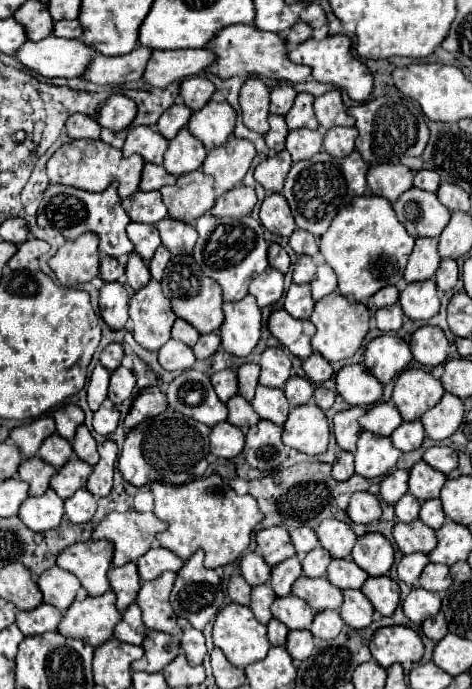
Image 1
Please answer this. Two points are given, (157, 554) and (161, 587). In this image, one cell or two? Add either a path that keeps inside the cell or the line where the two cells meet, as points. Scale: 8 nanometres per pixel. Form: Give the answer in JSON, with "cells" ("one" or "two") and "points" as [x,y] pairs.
{"cells":"two","points":[[142,582],[154,581],[155,579],[157,579],[157,577],[159,577],[159,575],[164,574],[165,571],[172,571],[176,574]]}

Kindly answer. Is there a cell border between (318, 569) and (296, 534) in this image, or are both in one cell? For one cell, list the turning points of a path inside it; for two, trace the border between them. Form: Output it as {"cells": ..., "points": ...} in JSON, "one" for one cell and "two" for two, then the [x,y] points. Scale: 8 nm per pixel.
{"cells":"two","points":[[301,557],[304,557],[307,553],[309,553],[309,551],[315,549],[315,547],[320,546]]}

